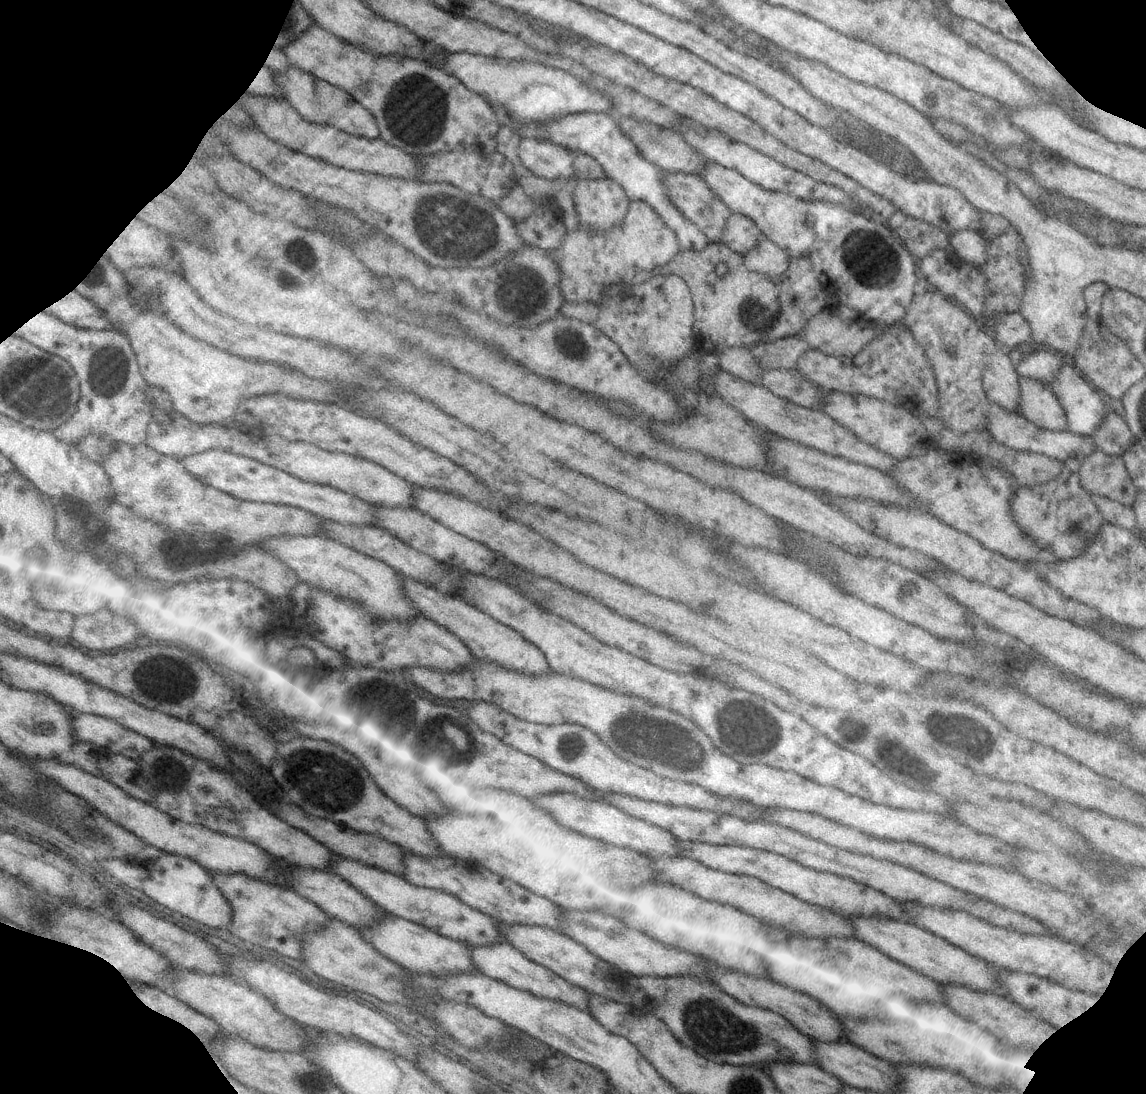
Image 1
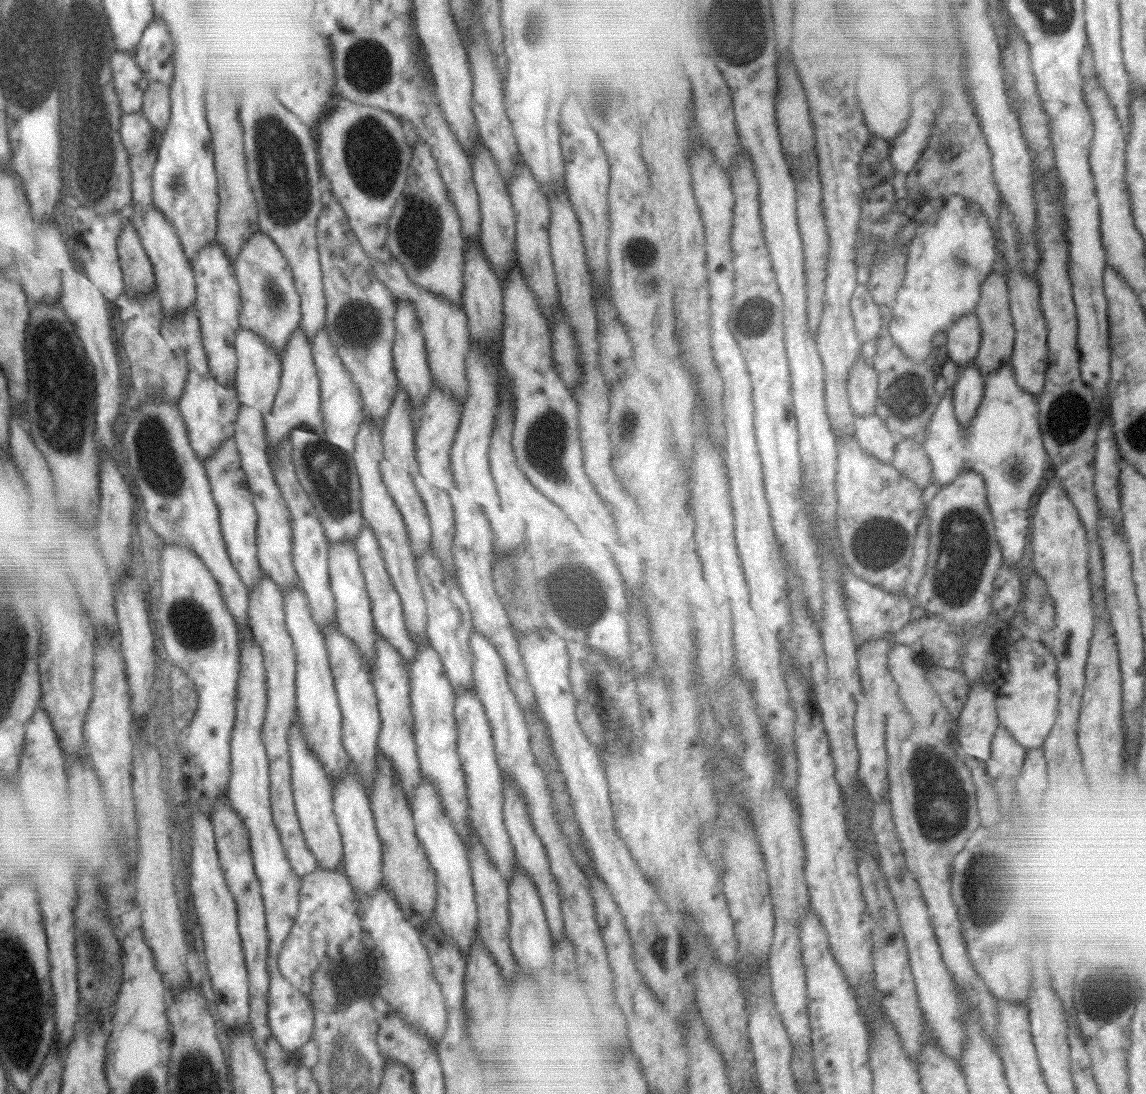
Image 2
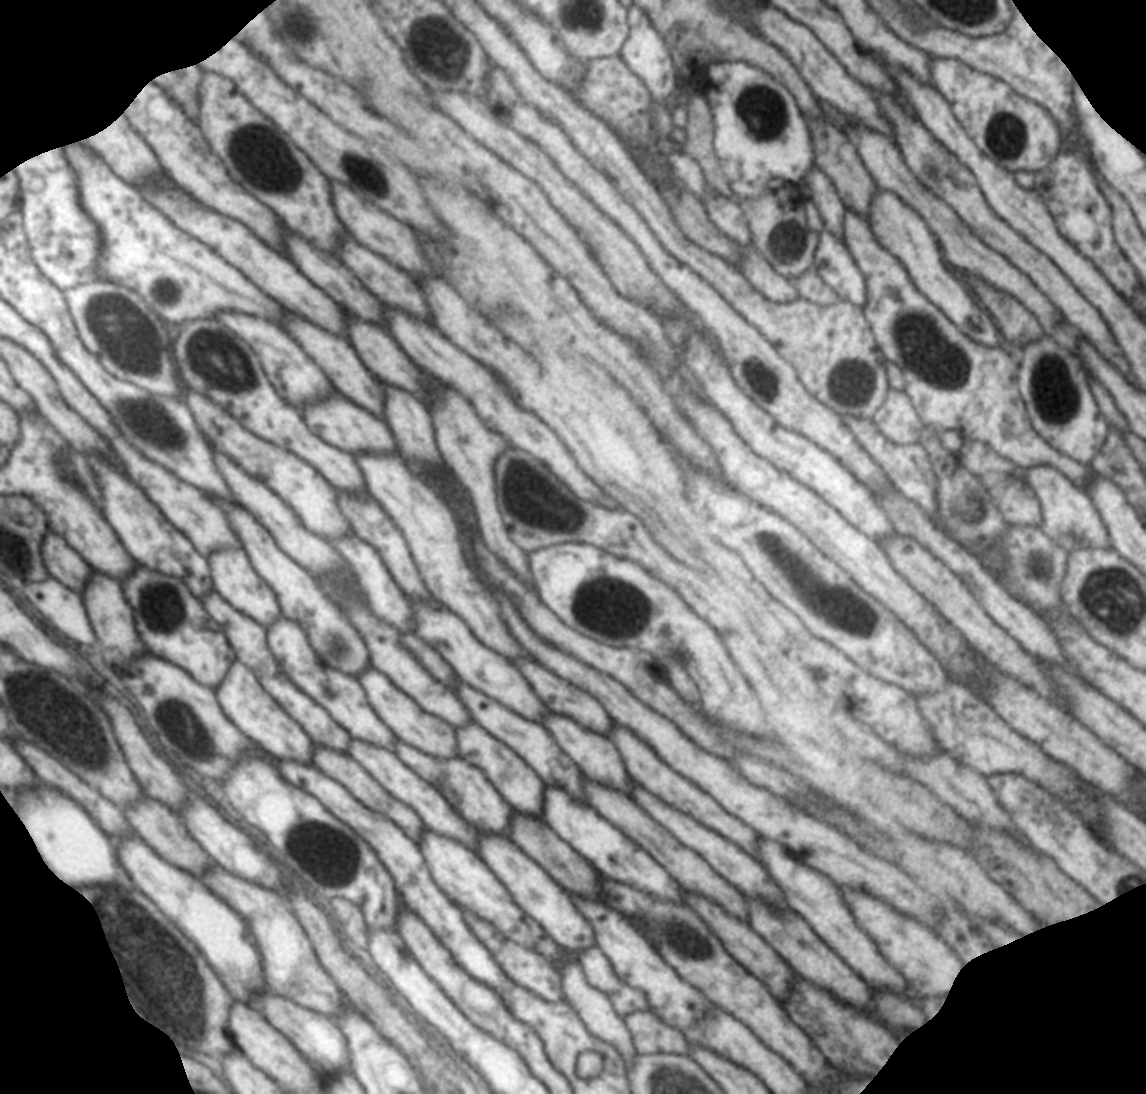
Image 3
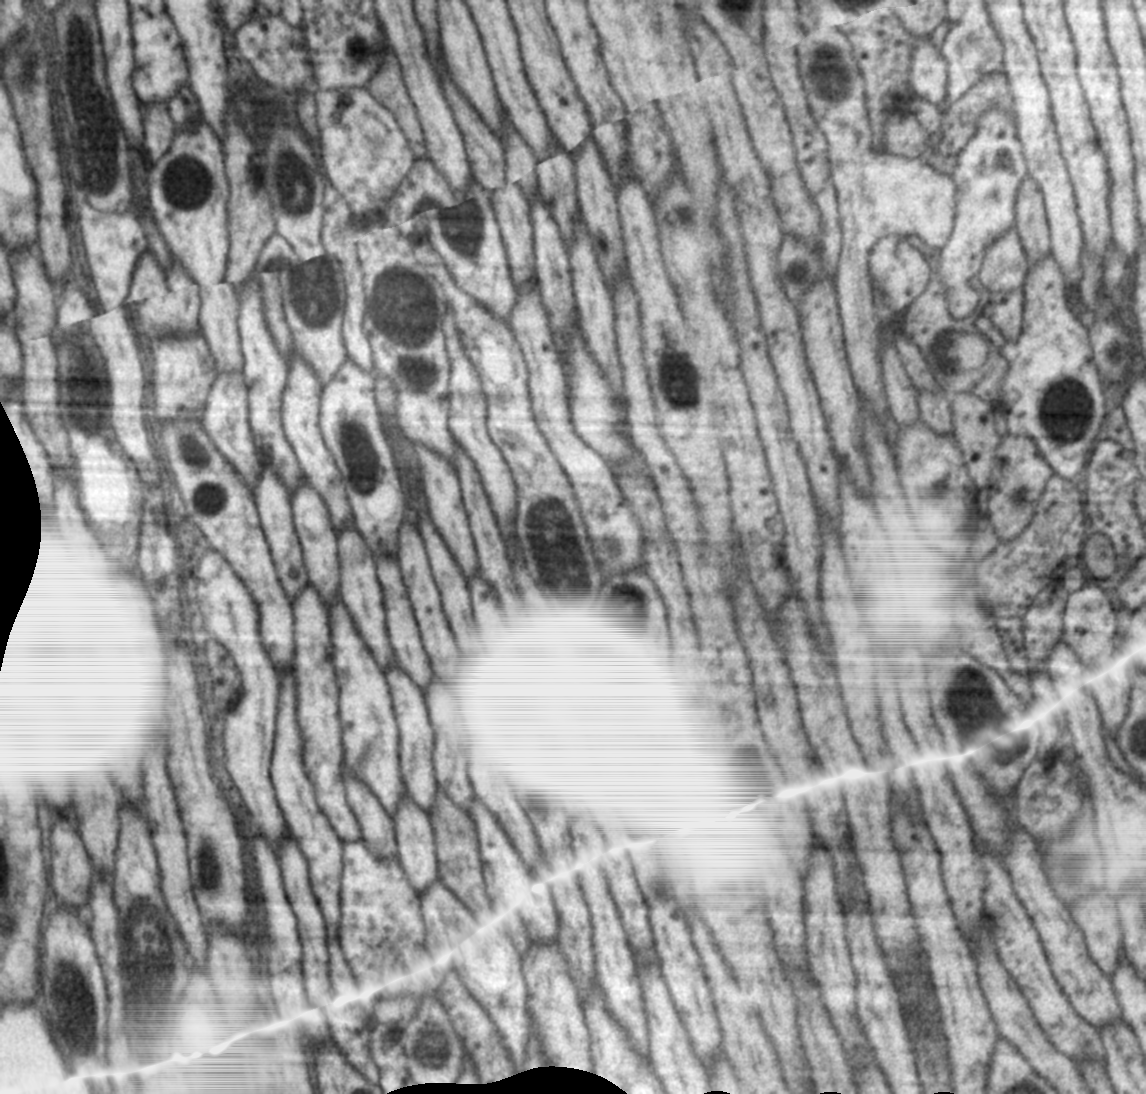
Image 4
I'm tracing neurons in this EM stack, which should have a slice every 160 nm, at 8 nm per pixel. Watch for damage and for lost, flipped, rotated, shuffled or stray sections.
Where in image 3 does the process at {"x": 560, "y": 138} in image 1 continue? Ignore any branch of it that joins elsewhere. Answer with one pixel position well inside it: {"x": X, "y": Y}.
{"x": 762, "y": 133}

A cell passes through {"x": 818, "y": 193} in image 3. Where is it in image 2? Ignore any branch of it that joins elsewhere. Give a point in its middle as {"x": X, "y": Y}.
{"x": 964, "y": 340}

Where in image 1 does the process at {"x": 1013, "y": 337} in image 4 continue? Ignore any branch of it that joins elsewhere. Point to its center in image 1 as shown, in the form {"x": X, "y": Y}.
{"x": 741, "y": 232}

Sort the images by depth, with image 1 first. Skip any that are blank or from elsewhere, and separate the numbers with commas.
1, 4, 2, 3

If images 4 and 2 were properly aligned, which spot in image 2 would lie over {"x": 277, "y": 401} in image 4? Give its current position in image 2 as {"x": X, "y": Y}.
{"x": 255, "y": 431}

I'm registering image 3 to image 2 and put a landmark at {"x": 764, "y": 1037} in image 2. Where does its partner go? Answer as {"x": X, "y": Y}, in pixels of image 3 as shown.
{"x": 1028, "y": 853}

